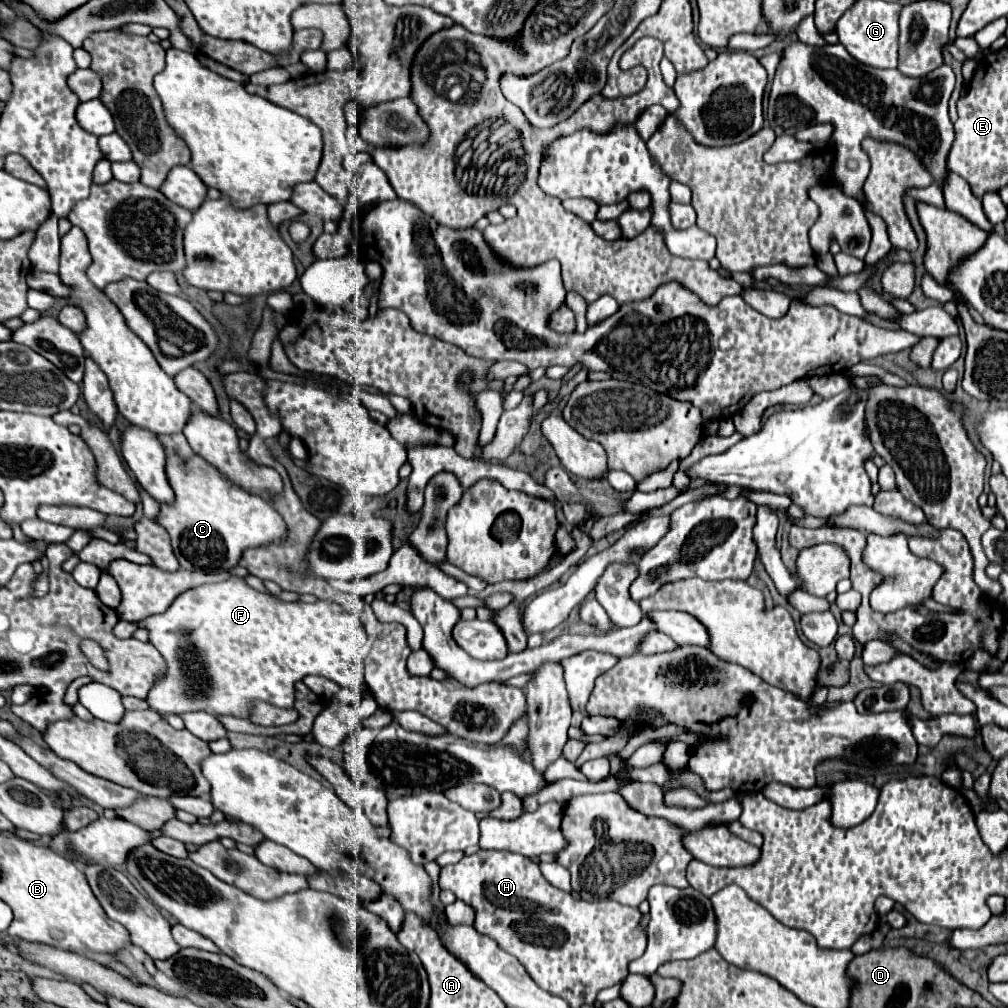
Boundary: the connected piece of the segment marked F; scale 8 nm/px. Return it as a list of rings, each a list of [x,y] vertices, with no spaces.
[[[232,578],[180,594],[166,612],[146,618],[140,626],[150,630],[150,642],[166,660],[164,674],[156,678],[146,698],[150,708],[162,716],[202,710],[216,716],[248,718],[256,700],[290,710],[294,708],[294,684],[308,674],[324,676],[356,694],[366,688],[364,662],[370,642],[364,624],[334,602],[284,602],[268,592],[256,592],[242,578]]]

